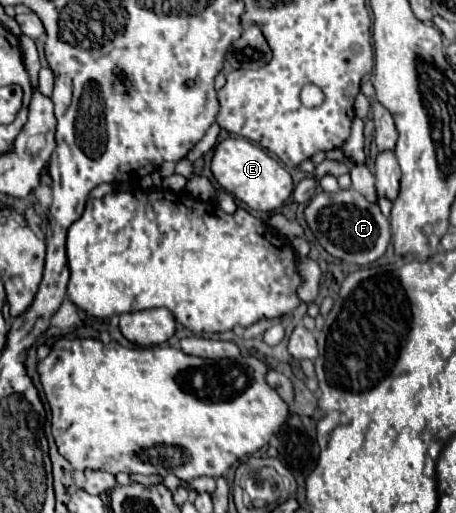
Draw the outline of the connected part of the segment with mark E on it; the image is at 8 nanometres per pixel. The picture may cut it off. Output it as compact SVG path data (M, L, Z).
M242 137L226 139L214 147L212 173L214 179L228 193L232 193L242 205L248 205L248 209L254 209L258 213L270 213L278 209L294 191L290 173L276 159L272 159L262 147Z

